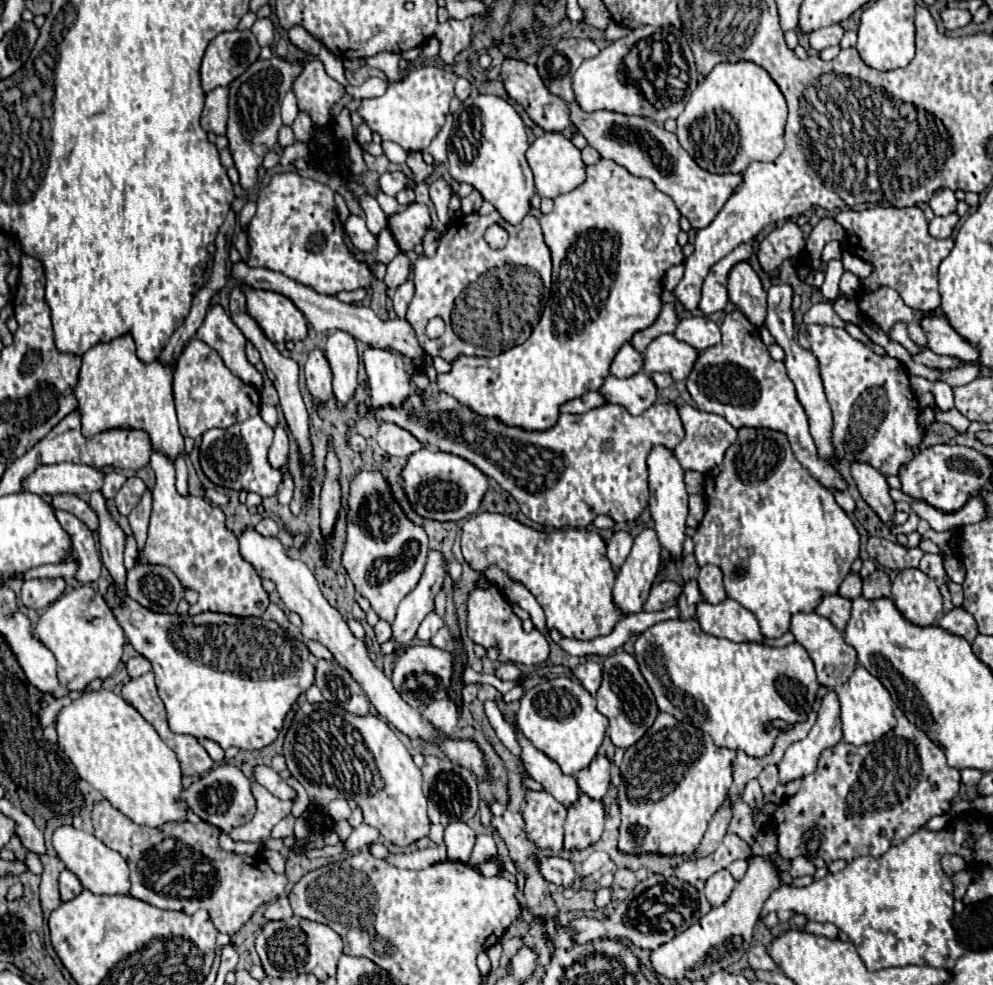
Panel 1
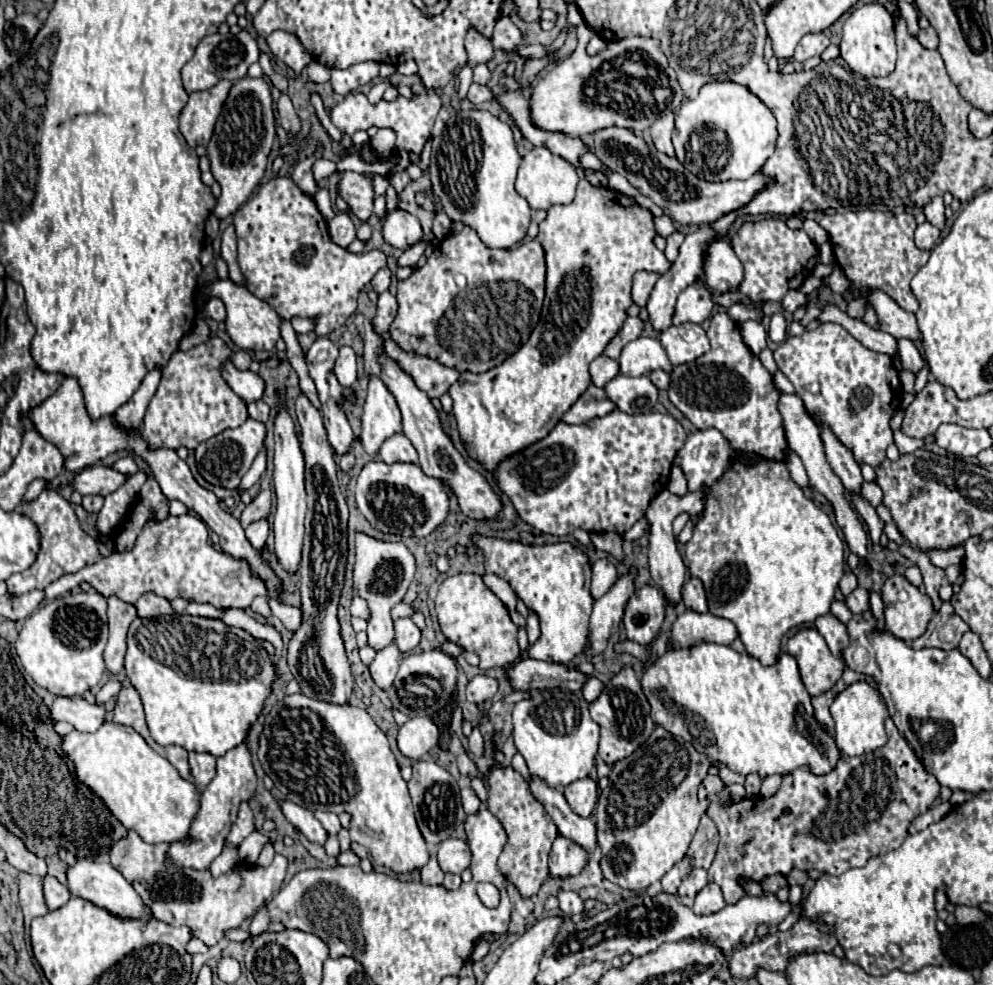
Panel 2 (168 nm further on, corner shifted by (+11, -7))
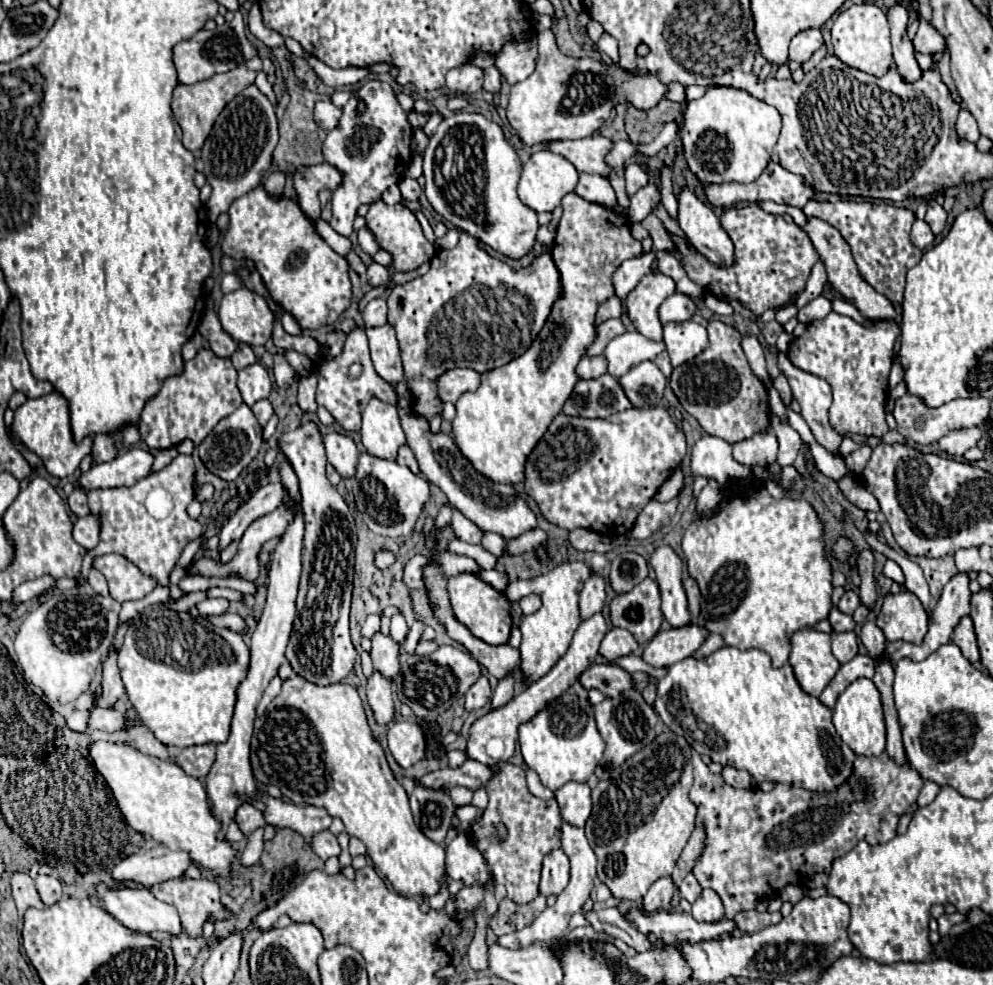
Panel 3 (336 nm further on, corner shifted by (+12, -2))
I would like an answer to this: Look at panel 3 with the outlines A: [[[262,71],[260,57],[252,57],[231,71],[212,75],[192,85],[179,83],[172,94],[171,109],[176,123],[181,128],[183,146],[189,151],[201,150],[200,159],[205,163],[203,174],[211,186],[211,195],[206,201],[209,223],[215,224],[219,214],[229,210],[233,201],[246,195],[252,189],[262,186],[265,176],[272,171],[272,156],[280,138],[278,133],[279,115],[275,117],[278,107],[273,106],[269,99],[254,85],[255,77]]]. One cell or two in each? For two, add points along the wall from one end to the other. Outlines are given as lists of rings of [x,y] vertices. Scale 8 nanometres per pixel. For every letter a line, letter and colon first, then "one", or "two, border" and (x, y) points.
A: two, border (253, 84), (247, 86), (218, 114), (203, 141), (201, 149)

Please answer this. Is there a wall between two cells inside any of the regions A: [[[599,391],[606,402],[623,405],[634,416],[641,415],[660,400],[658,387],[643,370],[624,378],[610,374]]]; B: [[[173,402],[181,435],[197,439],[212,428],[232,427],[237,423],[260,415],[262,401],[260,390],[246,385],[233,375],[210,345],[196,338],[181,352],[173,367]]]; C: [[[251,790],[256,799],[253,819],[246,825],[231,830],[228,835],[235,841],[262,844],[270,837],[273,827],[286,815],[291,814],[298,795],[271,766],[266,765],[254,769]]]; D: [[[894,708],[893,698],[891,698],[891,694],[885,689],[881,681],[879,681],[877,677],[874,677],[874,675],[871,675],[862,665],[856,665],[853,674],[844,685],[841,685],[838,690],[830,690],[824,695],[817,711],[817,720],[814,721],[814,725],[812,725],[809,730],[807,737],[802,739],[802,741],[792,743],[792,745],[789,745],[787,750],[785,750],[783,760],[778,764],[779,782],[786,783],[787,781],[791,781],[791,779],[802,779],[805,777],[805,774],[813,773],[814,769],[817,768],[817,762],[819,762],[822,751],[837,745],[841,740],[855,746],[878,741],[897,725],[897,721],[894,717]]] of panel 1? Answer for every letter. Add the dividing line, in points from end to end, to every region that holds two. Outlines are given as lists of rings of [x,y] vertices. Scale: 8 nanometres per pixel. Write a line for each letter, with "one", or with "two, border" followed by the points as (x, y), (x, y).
A: one
B: one
C: two, border (253, 781), (258, 782), (277, 797), (293, 801)
D: two, border (836, 690), (839, 715), (842, 739)

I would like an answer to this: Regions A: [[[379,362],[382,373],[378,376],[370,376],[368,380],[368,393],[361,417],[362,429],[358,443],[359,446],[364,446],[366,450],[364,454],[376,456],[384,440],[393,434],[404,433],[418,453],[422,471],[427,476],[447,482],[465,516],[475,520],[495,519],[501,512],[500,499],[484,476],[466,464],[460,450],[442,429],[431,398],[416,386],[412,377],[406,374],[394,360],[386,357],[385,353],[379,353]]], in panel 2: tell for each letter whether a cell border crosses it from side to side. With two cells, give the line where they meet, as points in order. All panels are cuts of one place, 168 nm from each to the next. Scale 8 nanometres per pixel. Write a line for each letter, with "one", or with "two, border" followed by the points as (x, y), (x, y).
A: two, border (379, 375), (397, 404), (403, 432)

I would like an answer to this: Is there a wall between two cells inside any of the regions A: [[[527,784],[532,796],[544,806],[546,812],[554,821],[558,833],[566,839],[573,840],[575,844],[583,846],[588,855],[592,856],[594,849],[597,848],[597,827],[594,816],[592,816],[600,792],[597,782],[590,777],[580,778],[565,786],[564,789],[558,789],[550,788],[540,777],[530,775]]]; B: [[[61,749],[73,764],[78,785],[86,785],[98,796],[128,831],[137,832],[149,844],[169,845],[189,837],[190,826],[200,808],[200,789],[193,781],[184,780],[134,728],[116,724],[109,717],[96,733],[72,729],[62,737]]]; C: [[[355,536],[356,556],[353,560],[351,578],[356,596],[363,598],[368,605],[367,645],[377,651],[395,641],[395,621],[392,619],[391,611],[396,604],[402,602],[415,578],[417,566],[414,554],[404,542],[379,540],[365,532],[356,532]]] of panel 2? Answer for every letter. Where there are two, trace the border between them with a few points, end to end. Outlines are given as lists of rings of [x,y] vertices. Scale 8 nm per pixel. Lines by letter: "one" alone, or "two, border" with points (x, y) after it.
A: two, border (563, 789), (562, 792), (566, 802), (579, 815), (584, 817), (591, 816)
B: one
C: one

